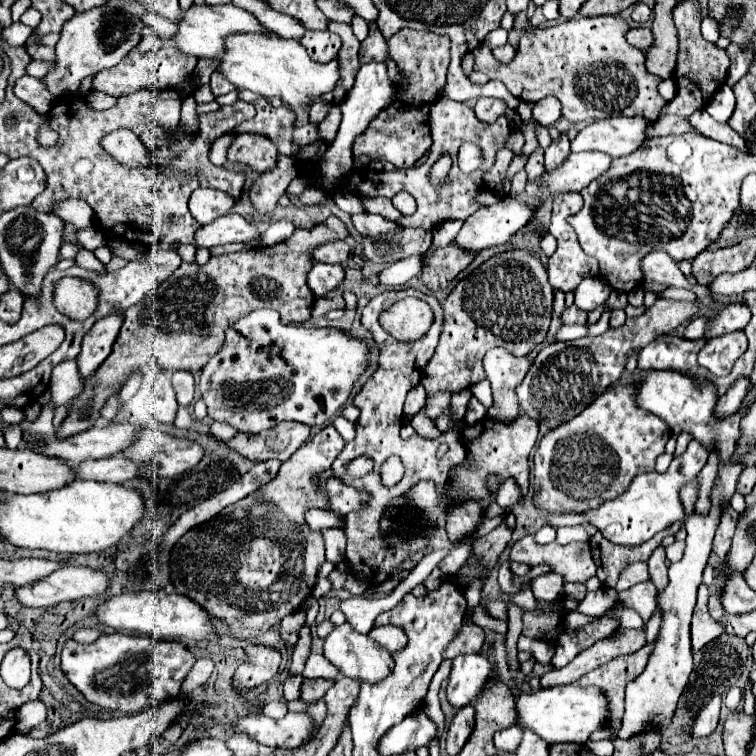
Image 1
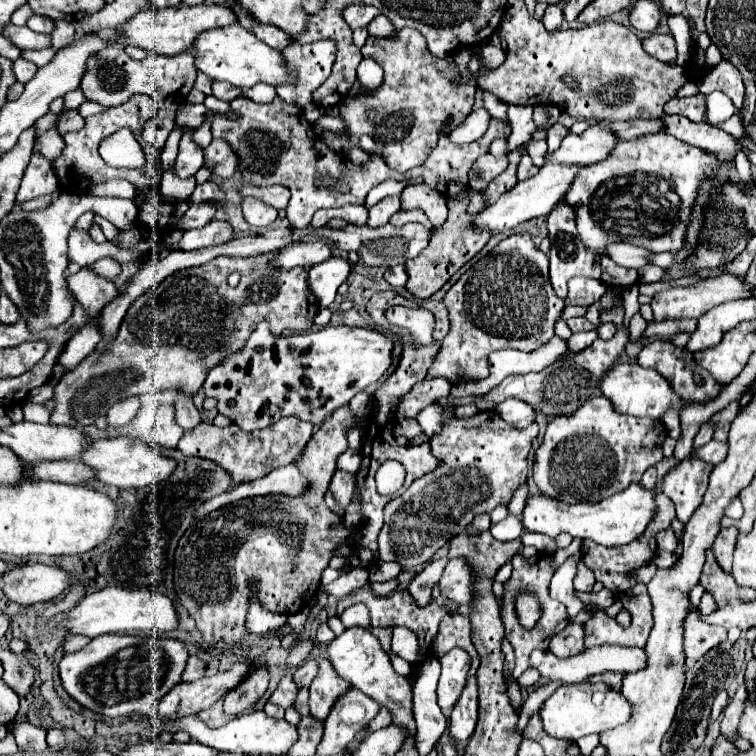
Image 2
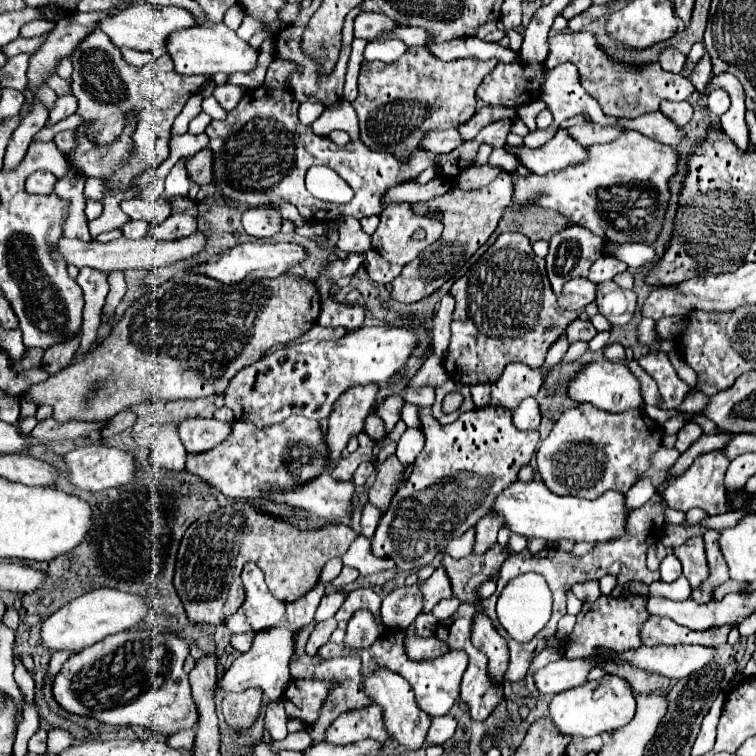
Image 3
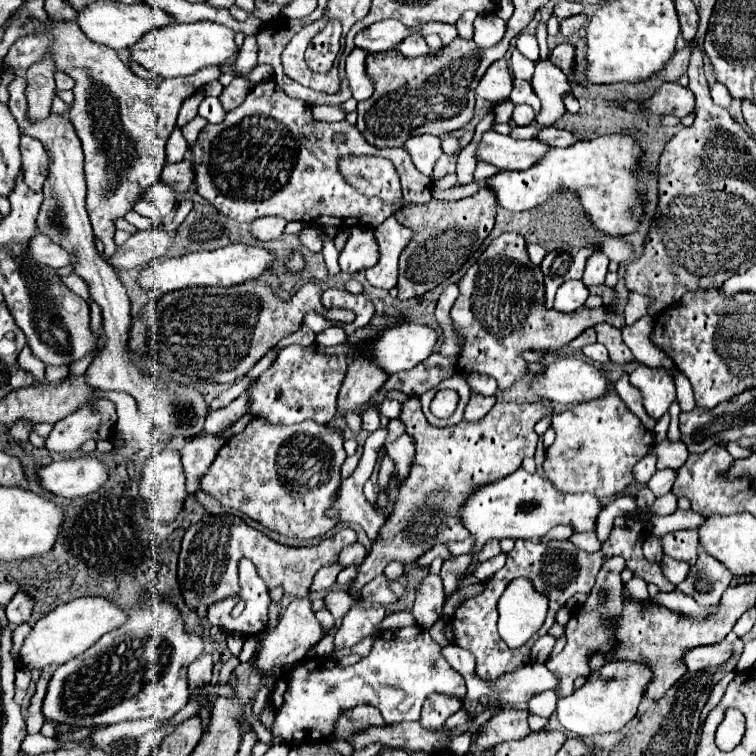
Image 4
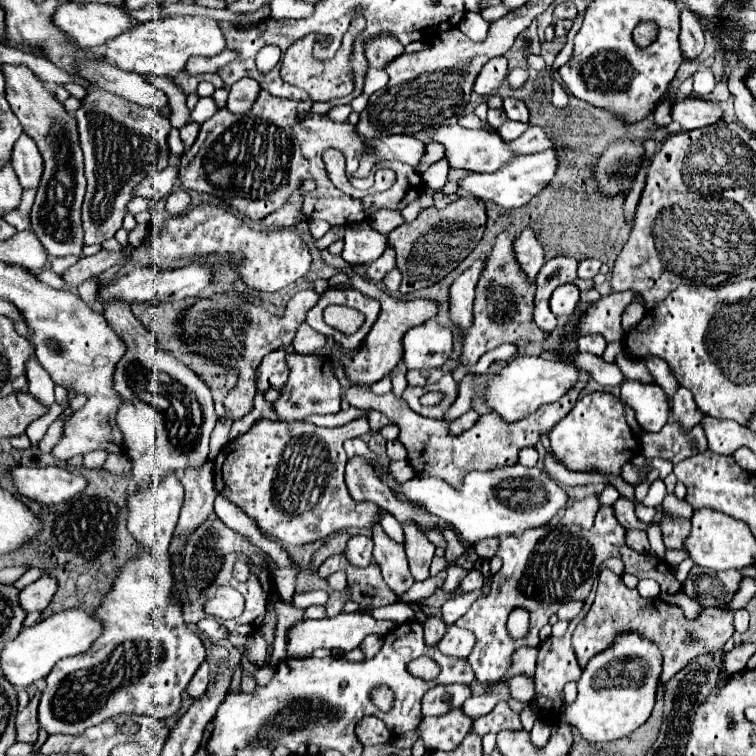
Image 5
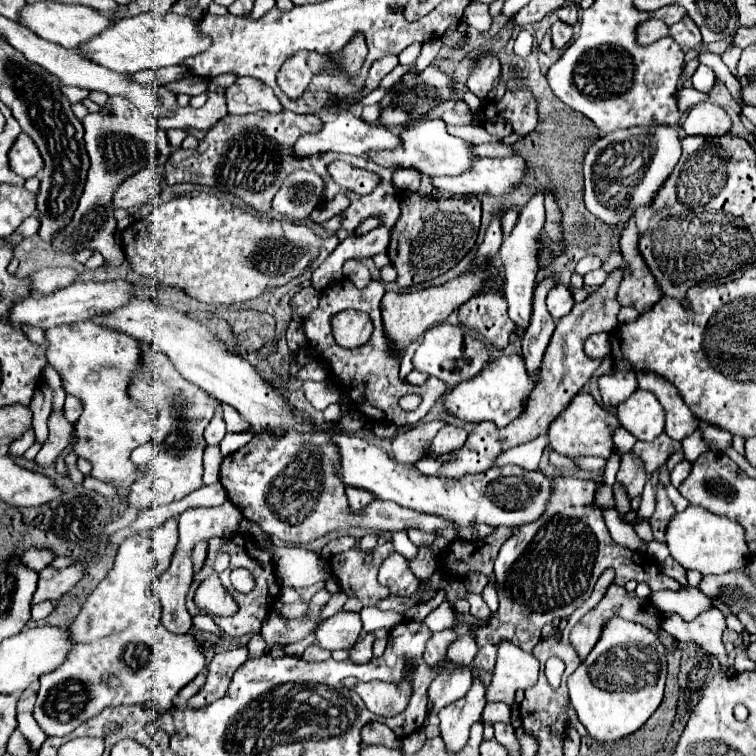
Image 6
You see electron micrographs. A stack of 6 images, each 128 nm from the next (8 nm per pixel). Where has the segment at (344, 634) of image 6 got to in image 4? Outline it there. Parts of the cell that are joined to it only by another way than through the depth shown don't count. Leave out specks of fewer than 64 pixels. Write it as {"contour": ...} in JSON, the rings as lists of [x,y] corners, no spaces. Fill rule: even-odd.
{"contour":[[[308,596],[304,598],[294,598],[288,608],[284,610],[284,616],[280,618],[280,622],[272,628],[272,630],[266,630],[264,634],[258,636],[258,644],[260,644],[260,650],[256,654],[256,660],[254,660],[254,668],[258,668],[258,672],[262,674],[262,680],[264,680],[264,686],[272,692],[272,688],[276,686],[278,682],[278,676],[274,674],[276,668],[280,666],[286,666],[286,664],[294,664],[294,662],[300,662],[304,656],[306,656],[306,650],[314,644],[318,644],[322,638],[322,628],[314,616],[314,610],[312,610],[312,600]],[[396,612],[382,620],[380,630],[392,630],[392,628],[404,628],[404,626],[418,626],[416,618],[410,612]]]}

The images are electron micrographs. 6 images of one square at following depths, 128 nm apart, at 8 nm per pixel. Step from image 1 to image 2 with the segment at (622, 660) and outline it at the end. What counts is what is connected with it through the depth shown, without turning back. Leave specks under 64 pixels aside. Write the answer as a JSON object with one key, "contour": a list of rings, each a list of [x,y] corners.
{"contour":[[[606,672],[606,674],[594,674],[594,676],[590,676],[588,682],[604,682],[604,684],[608,684],[612,690],[620,692],[620,688],[622,688],[622,678],[624,678],[624,674],[620,674],[620,672]]]}

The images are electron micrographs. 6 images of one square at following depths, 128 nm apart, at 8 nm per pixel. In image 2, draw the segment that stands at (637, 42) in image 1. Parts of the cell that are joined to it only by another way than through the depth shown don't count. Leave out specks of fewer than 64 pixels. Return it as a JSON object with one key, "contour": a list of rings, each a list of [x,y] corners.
{"contour":[[[650,34],[648,38],[642,40],[644,50],[662,60],[662,62],[674,62],[676,60],[676,46],[674,46],[674,38],[670,34]]]}

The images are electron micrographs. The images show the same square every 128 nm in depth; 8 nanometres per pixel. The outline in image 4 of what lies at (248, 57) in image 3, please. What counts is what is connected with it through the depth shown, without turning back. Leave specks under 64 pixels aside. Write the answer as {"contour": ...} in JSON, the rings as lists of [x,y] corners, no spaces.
{"contour":[[[200,22],[200,24],[170,24],[148,32],[138,44],[130,48],[130,58],[142,64],[146,70],[164,78],[190,76],[206,66],[224,66],[228,58],[240,56],[240,48],[234,42],[234,30],[222,24]]]}

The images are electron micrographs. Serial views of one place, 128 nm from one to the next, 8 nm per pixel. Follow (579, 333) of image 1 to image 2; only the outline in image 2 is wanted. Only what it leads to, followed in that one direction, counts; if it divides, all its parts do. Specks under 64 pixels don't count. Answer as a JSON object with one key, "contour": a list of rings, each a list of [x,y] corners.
{"contour":[[[554,336],[546,344],[542,344],[538,350],[532,352],[520,352],[520,350],[496,350],[488,356],[490,376],[482,381],[462,382],[453,384],[450,394],[454,398],[462,398],[472,395],[480,395],[480,391],[492,390],[498,386],[506,376],[510,374],[528,374],[528,372],[540,372],[552,360],[562,356],[568,350],[568,340]]]}

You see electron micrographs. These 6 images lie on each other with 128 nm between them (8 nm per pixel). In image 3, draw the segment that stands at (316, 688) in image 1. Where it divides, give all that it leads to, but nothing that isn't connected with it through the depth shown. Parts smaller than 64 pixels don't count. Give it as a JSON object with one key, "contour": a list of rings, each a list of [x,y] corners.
{"contour":[[[302,656],[298,658],[292,666],[290,666],[290,672],[294,678],[310,678],[310,680],[334,680],[334,688],[332,692],[328,694],[326,702],[322,704],[320,708],[320,714],[318,714],[318,720],[306,728],[308,734],[314,738],[314,742],[322,742],[324,740],[324,732],[328,728],[328,724],[340,716],[342,712],[348,712],[348,710],[356,710],[356,708],[364,708],[368,706],[372,700],[362,692],[362,674],[360,674],[360,656],[348,656],[348,658],[322,658],[322,656]]]}

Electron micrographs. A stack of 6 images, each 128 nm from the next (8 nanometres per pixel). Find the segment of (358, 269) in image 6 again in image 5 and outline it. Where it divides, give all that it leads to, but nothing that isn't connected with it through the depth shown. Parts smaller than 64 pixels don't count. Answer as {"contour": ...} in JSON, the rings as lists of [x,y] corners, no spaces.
{"contour":[[[320,250],[320,254],[322,254],[322,260],[324,260],[326,264],[336,266],[336,268],[340,268],[344,274],[348,274],[350,280],[352,280],[352,286],[354,286],[356,290],[360,290],[362,294],[366,294],[366,296],[378,300],[380,306],[382,306],[378,320],[374,322],[374,326],[370,328],[368,336],[364,338],[364,342],[362,342],[362,346],[360,346],[358,350],[354,350],[354,352],[350,352],[350,354],[344,354],[342,348],[340,348],[340,344],[334,344],[332,354],[330,354],[330,358],[332,358],[334,362],[338,362],[338,364],[344,366],[346,378],[348,378],[348,382],[350,382],[352,386],[368,388],[368,386],[372,386],[374,382],[382,380],[386,374],[390,374],[390,372],[396,368],[396,364],[400,362],[400,340],[402,340],[404,332],[406,332],[408,328],[412,328],[412,326],[416,326],[416,324],[422,324],[424,320],[436,316],[436,304],[430,302],[430,300],[412,300],[412,302],[396,300],[396,298],[388,296],[386,292],[382,292],[376,284],[372,284],[372,282],[368,282],[366,278],[358,276],[358,274],[342,260],[342,256],[332,256],[328,250]]]}

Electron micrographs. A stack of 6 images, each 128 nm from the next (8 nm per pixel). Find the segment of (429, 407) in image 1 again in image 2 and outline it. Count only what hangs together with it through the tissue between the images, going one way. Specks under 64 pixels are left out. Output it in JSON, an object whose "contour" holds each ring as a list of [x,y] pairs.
{"contour":[[[444,378],[422,380],[420,384],[416,384],[416,388],[412,388],[406,396],[400,398],[398,416],[416,418],[418,416],[416,412],[422,412],[426,406],[434,404],[438,398],[450,396],[450,388],[452,388],[452,384]]]}

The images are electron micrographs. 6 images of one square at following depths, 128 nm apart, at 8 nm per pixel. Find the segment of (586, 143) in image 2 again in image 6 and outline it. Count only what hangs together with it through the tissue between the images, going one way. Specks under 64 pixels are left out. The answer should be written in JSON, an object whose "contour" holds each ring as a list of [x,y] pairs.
{"contour":[[[420,120],[416,124],[410,124],[400,132],[400,138],[404,140],[404,144],[396,148],[396,152],[372,152],[370,158],[382,166],[394,164],[400,164],[402,168],[414,166],[428,176],[458,176],[474,166],[476,160],[474,144],[448,134],[444,120]]]}

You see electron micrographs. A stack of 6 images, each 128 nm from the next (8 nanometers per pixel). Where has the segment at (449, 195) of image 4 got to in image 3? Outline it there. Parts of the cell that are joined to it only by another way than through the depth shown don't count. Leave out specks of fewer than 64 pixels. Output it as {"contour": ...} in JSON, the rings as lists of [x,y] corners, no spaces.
{"contour":[[[486,164],[486,166],[472,166],[452,186],[462,188],[462,190],[478,190],[478,188],[490,184],[498,174],[502,174],[502,168],[496,168],[496,166],[490,166],[490,164]]]}

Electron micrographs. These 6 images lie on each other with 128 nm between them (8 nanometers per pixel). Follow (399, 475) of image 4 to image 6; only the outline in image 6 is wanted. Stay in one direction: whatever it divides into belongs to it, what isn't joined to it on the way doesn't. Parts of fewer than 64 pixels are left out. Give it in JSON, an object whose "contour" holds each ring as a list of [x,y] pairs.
{"contour":[[[436,420],[428,422],[424,426],[410,428],[408,432],[396,436],[392,440],[392,454],[394,454],[394,458],[398,462],[402,462],[402,464],[418,462],[422,456],[426,456],[436,432],[445,425],[445,422]]]}

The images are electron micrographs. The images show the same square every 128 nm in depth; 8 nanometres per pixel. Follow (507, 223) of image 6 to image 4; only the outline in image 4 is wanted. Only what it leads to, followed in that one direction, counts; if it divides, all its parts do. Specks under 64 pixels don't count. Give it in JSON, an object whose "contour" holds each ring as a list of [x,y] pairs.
{"contour":[[[506,232],[506,234],[498,236],[496,240],[492,240],[490,246],[482,252],[480,260],[460,278],[458,288],[460,288],[460,296],[450,310],[456,332],[460,332],[458,336],[462,338],[462,348],[460,348],[456,370],[464,376],[466,374],[492,376],[492,378],[496,378],[500,390],[510,388],[514,382],[522,380],[528,374],[528,362],[522,358],[522,352],[542,352],[544,354],[544,352],[560,350],[570,340],[574,340],[580,332],[584,332],[584,328],[596,326],[598,322],[604,322],[604,320],[610,322],[616,328],[624,326],[624,318],[608,312],[604,306],[596,308],[596,310],[588,310],[588,308],[582,306],[572,314],[548,310],[544,306],[544,276],[542,276],[542,270],[540,270],[540,266],[534,266],[530,262],[530,256],[528,256],[528,250],[526,250],[526,240],[516,232],[510,232],[510,234]]]}

